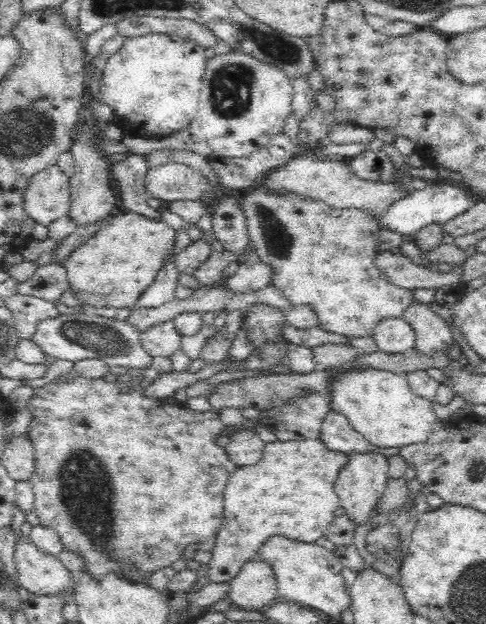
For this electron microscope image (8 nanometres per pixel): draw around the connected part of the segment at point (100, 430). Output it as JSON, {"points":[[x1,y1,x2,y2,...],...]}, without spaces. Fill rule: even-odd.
{"points":[[74,370,35,389,33,398,27,403,26,408,33,415,26,436,29,437,35,449,35,473,32,475,31,482,34,486,34,507,39,517,39,525,55,529,64,549,84,559,84,572,88,572,94,579,102,579,108,573,115,573,126,581,148,584,148,579,154,571,182,559,182,553,188,545,198,541,203,542,220,531,225,517,225,487,230,475,238,469,238,465,228,457,226,450,215,442,226,426,216,410,198,412,179,402,170,404,166,400,146,397,140,388,132,389,119,381,108,382,102,378,87,378]]}

